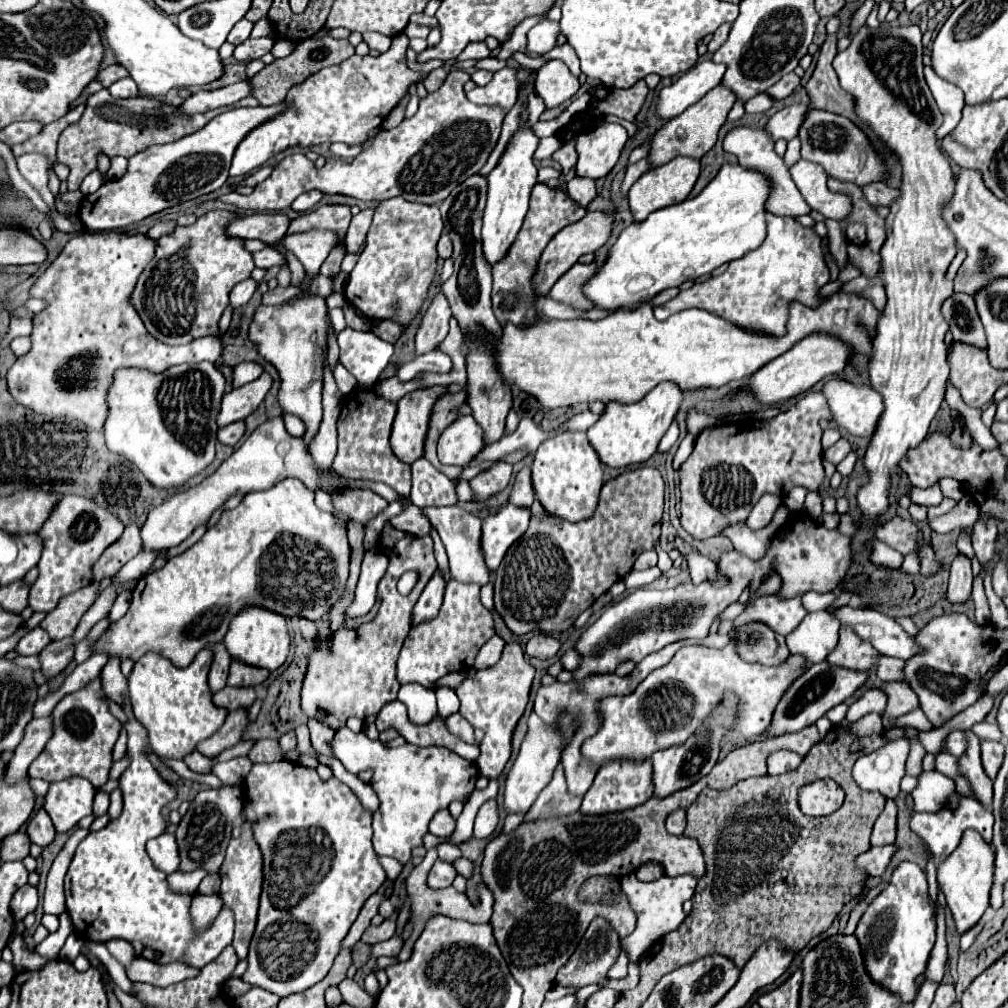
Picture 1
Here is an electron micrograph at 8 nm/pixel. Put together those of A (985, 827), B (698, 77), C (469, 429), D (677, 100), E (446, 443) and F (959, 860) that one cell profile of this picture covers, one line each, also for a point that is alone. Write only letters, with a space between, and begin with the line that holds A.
A
B D
C E
F

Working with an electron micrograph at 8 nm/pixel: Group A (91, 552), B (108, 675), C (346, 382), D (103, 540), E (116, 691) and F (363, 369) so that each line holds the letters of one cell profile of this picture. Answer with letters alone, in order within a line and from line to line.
A D
B E
C
F

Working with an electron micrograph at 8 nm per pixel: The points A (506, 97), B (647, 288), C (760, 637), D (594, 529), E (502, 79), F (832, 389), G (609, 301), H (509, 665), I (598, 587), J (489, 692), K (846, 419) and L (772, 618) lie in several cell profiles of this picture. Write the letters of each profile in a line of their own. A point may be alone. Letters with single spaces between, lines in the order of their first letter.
A E
B G
C
D I
F K
H J
L

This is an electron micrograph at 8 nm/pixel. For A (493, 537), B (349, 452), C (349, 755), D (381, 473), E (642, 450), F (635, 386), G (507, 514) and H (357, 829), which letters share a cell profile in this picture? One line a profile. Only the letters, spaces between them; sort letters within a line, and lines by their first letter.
A G
B D
C
E
F
H

